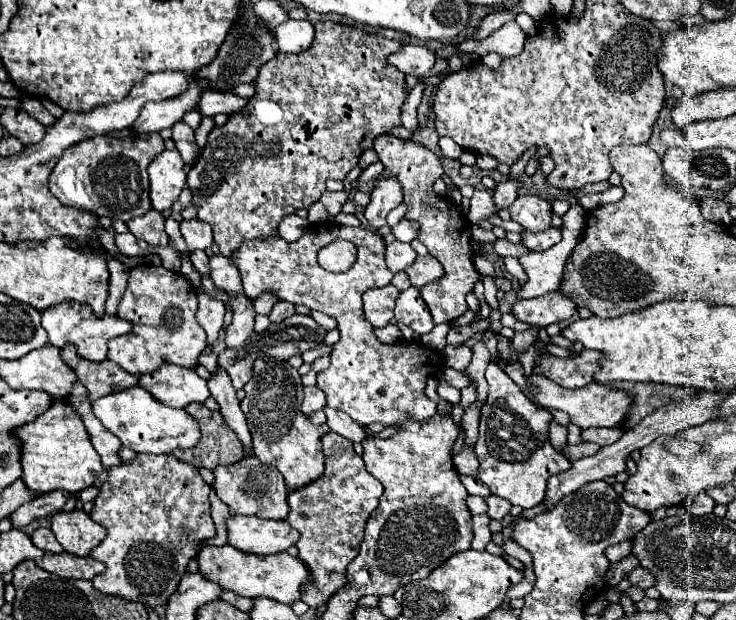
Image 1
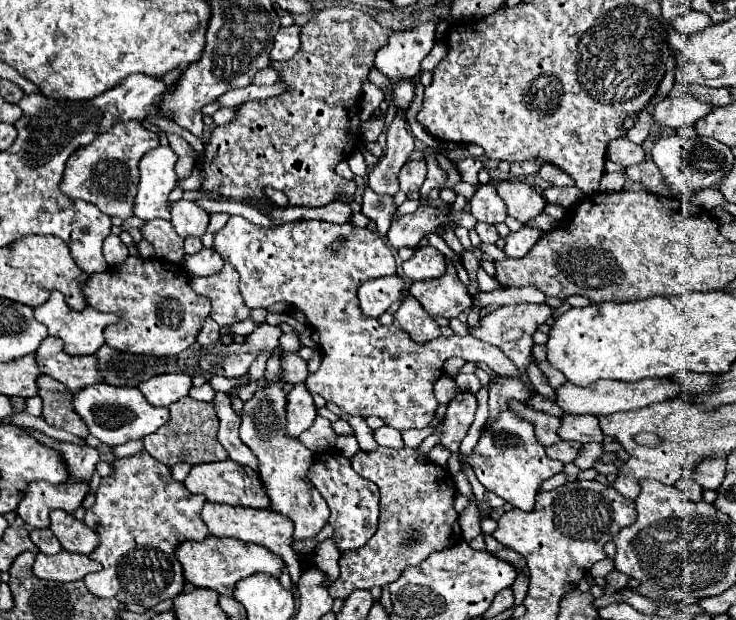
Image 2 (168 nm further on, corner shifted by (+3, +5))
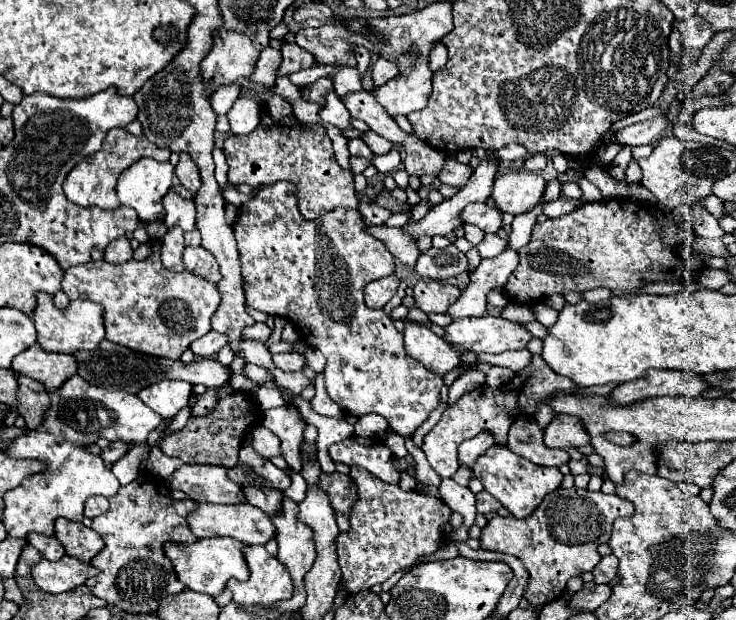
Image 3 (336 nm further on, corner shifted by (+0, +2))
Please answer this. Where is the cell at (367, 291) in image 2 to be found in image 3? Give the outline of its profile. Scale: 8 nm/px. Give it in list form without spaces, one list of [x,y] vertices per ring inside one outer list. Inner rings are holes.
[[[395,275],[371,281],[365,287],[365,303],[371,309],[383,309],[385,303],[389,303],[391,297],[397,293],[397,287],[399,287],[399,277]]]

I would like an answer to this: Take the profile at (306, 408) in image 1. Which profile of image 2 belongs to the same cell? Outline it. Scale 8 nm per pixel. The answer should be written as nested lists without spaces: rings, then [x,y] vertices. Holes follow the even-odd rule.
[[[296,384],[288,394],[288,424],[286,430],[290,436],[298,436],[308,430],[316,418],[316,404],[312,394],[306,390],[304,384]]]

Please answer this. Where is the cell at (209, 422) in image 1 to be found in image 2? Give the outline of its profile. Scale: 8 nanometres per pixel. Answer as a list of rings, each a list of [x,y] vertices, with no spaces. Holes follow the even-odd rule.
[[[190,396],[174,402],[170,406],[170,422],[162,426],[158,432],[144,438],[144,450],[166,466],[174,466],[178,462],[202,464],[202,462],[216,462],[226,460],[228,452],[216,438],[218,432],[218,416],[212,402],[198,402]]]

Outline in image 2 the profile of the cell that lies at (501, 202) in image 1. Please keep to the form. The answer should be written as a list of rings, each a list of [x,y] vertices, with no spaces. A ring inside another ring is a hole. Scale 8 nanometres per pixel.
[[[491,183],[480,184],[470,204],[472,204],[470,212],[479,222],[496,225],[504,222],[506,219],[506,205],[498,196],[496,188]]]

